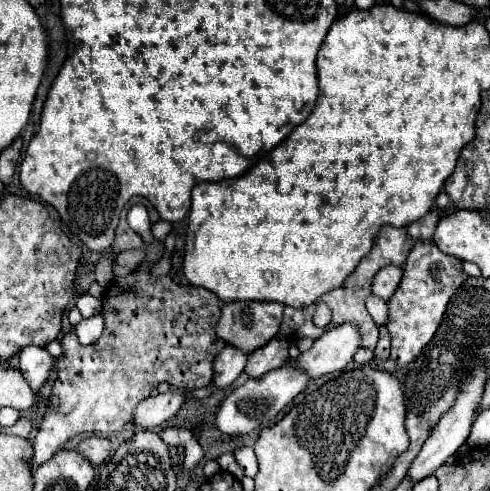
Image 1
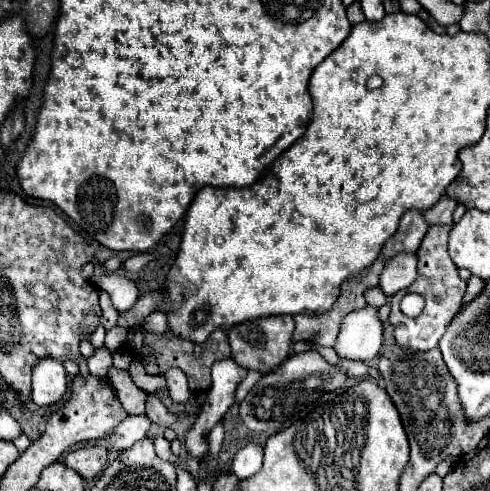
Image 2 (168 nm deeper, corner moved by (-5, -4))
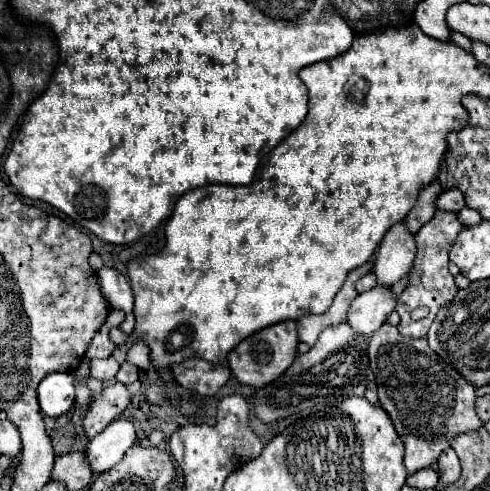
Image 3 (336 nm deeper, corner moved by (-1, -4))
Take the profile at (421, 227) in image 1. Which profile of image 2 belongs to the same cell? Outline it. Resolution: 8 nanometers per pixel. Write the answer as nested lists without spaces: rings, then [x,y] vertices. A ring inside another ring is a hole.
[[[442,195],[436,207],[424,211],[424,219],[428,225],[452,225],[452,213],[456,209],[456,201]]]

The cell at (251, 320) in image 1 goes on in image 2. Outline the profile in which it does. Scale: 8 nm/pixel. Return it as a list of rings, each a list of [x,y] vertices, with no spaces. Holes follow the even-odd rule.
[[[272,315],[264,319],[248,319],[240,325],[234,325],[228,331],[228,341],[232,347],[232,359],[242,365],[244,369],[254,371],[272,371],[276,369],[290,353],[292,349],[292,331],[294,331],[294,319],[292,315]]]

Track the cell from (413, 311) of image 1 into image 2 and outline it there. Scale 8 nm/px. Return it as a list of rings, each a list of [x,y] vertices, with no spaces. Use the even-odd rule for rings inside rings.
[[[434,225],[428,229],[428,233],[426,233],[426,237],[418,249],[418,279],[406,291],[398,291],[390,299],[390,303],[392,303],[390,323],[394,327],[394,337],[396,337],[398,347],[406,347],[412,351],[436,349],[438,341],[446,333],[448,323],[454,319],[454,315],[460,309],[460,301],[466,293],[466,281],[460,279],[458,267],[448,257],[448,247],[446,247],[448,245],[448,229],[450,229],[450,225]],[[406,293],[420,293],[426,299],[424,311],[414,319],[406,317],[398,307],[400,299]]]

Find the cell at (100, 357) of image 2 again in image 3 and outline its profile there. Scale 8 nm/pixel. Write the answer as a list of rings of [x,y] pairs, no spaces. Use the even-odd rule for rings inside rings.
[[[116,383],[116,385],[104,387],[100,395],[94,395],[94,401],[86,411],[86,417],[82,423],[84,433],[90,439],[96,437],[100,431],[106,429],[106,425],[114,421],[116,415],[120,415],[130,405],[130,401],[132,399],[130,399],[130,393],[126,391],[126,385]]]

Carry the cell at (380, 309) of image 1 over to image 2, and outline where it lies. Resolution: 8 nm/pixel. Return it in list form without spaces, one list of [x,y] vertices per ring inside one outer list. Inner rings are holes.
[[[380,287],[366,289],[366,291],[364,291],[364,297],[366,297],[366,303],[368,303],[368,305],[372,305],[372,307],[376,307],[376,309],[380,309],[382,305],[386,305],[386,303],[388,303],[388,297],[382,293],[382,289],[380,289]]]

